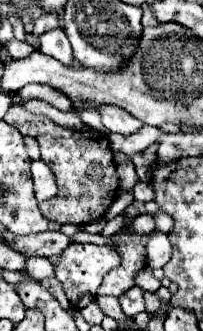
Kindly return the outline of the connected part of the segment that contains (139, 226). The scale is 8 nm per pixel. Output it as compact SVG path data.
M155 213L141 214L137 216L132 223L133 232L144 234L149 233L155 229L155 221L154 221Z

